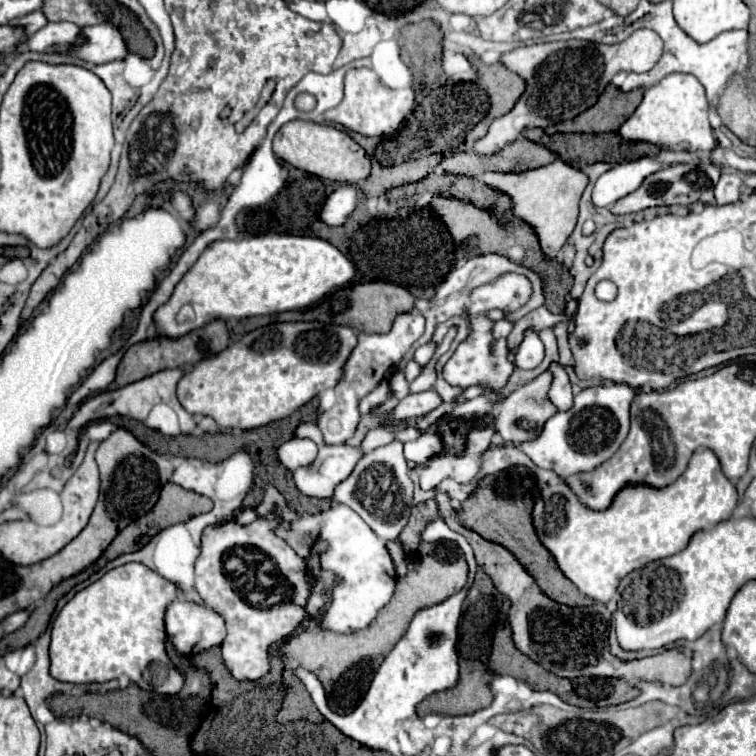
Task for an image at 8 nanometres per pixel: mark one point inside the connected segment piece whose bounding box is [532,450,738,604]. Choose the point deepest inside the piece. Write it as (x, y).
(595, 550)

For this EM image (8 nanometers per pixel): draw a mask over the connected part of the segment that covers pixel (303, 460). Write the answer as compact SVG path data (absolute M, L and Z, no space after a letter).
M290 440L278 448L278 458L288 470L310 466L318 454L318 446L312 440Z

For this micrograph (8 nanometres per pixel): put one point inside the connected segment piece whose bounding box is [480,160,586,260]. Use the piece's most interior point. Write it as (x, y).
(546, 199)

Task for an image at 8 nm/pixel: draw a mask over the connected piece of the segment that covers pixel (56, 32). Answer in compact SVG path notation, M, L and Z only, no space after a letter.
M56 22L24 38L22 46L32 52L46 52L50 46L68 46L70 42L78 42L78 26L72 22Z

